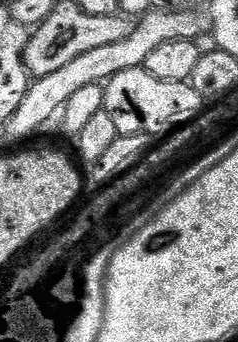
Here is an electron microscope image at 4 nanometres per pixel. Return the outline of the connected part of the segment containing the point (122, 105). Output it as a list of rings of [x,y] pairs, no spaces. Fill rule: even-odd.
[[[144,66],[123,70],[104,85],[105,107],[103,111],[115,118],[117,135],[143,134],[150,138],[164,138],[170,132],[192,124],[200,117],[207,101],[195,94],[188,82],[163,82],[147,74]],[[157,136],[157,137],[156,137]]]

